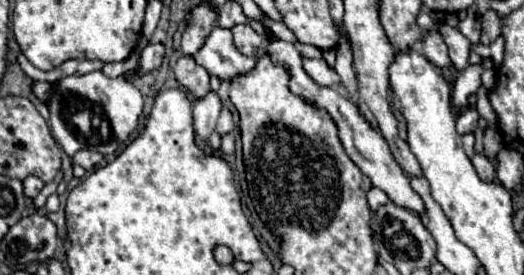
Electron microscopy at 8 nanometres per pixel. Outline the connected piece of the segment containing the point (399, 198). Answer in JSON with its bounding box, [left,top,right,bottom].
[247,18,423,214]

